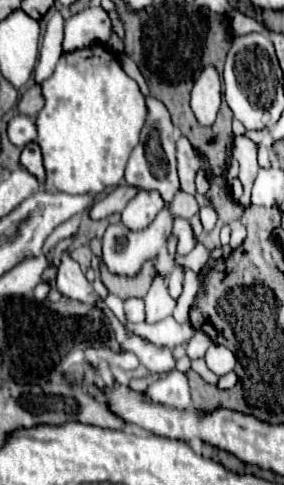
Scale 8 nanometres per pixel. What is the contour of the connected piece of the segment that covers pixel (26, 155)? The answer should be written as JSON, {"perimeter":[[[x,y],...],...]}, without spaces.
{"perimeter":[[[37,143],[33,145],[27,145],[21,153],[21,163],[23,167],[37,177],[37,181],[45,181],[45,169],[43,169],[43,159],[41,159],[41,149]]]}

